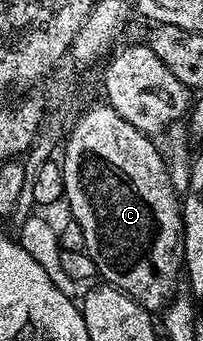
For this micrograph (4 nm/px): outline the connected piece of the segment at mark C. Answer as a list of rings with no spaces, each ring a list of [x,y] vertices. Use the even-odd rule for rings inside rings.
[[[101,104],[101,106],[90,107],[73,124],[72,130],[70,126],[62,149],[64,149],[64,158],[62,157],[62,165],[64,168],[64,198],[66,199],[66,203],[68,202],[68,214],[82,228],[85,237],[85,251],[94,260],[97,275],[107,285],[117,286],[123,294],[130,295],[142,309],[149,312],[163,311],[164,307],[178,293],[178,287],[176,285],[179,284],[180,278],[182,282],[182,271],[185,269],[186,263],[184,260],[184,215],[182,213],[182,202],[175,188],[170,184],[170,176],[168,175],[164,158],[160,155],[159,145],[149,135],[143,134],[138,128],[134,128],[134,125],[130,124],[129,121],[118,116],[118,112],[110,105]]]

